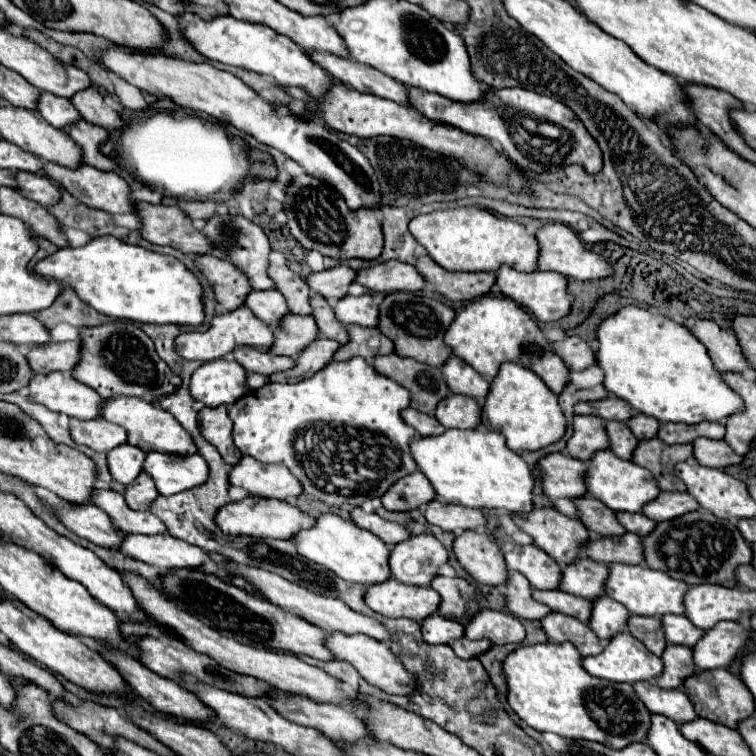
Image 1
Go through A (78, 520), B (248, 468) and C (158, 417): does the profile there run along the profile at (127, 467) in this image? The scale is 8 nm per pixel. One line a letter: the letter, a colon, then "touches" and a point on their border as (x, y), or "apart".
A: apart
B: apart
C: touches (137, 447)

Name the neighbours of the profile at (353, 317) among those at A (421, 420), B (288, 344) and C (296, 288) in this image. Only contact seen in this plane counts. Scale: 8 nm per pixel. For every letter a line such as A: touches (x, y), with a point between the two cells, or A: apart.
A: apart
B: apart
C: apart

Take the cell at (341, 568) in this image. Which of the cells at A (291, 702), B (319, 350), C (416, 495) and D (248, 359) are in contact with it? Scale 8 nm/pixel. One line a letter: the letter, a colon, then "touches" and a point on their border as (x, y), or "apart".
A: apart
B: apart
C: apart
D: apart

